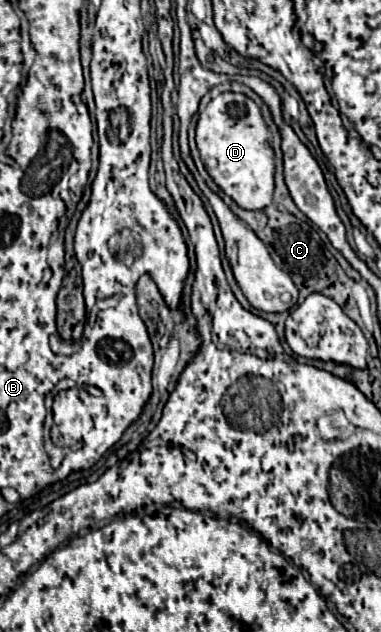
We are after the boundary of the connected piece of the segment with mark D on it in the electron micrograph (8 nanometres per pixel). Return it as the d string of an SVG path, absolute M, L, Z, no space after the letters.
M223 92L217 98L213 98L197 120L197 148L201 152L201 160L209 176L229 198L237 202L239 208L263 210L273 202L273 148L267 142L267 126L263 122L263 116L251 98L233 92Z

